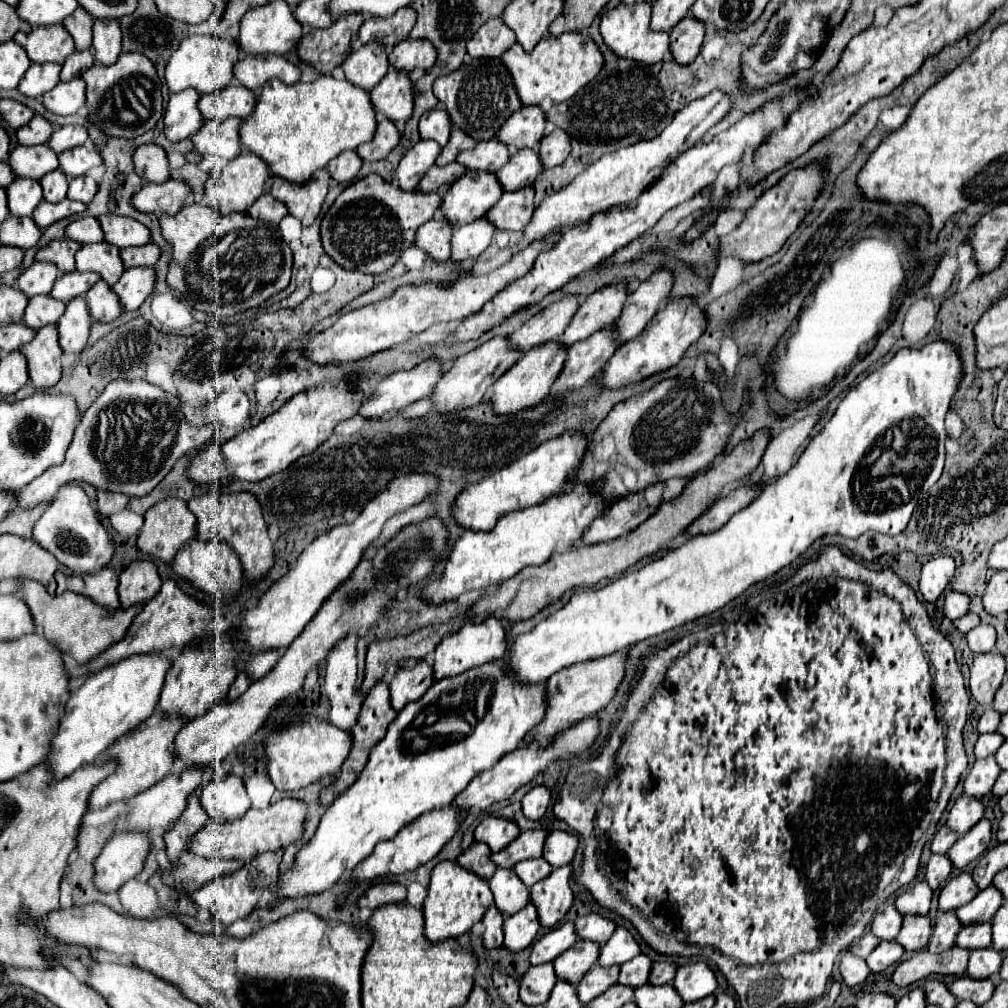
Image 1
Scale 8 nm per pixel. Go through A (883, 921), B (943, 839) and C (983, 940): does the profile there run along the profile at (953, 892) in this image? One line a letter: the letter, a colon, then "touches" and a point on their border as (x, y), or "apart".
A: apart
B: apart
C: apart

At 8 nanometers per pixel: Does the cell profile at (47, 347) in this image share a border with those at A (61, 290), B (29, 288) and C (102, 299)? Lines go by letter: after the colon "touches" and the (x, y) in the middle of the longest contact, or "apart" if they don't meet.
A: apart
B: apart
C: apart

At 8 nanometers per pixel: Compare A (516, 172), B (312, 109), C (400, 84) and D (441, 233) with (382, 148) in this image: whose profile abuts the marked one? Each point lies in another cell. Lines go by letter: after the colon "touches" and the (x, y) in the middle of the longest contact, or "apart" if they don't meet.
A: apart
B: touches (373, 134)
C: touches (386, 118)
D: apart

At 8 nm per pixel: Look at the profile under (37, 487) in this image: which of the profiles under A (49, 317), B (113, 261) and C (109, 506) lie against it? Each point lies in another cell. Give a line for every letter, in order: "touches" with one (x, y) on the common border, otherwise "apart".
A: apart
B: apart
C: touches (114, 492)

